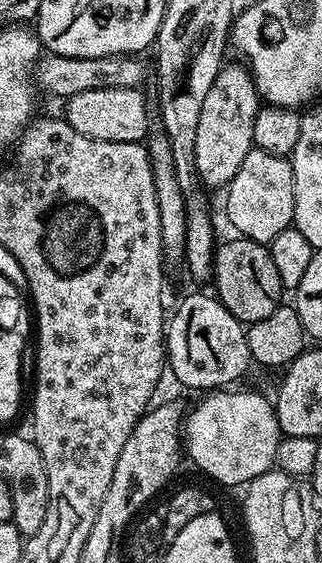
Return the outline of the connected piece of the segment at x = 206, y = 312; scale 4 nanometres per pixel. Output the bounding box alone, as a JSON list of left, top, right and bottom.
[167,292,251,391]

